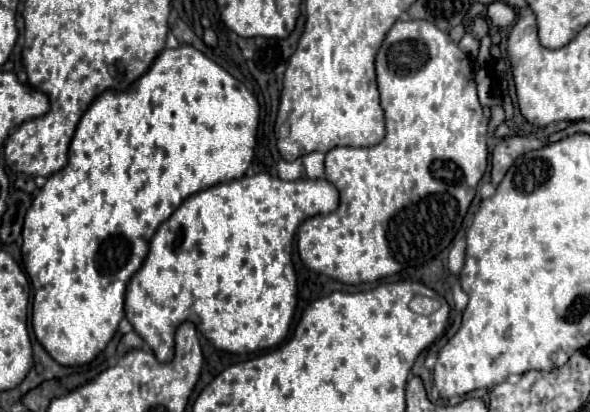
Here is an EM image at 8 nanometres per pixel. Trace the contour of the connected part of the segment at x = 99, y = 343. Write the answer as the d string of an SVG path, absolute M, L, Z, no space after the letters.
M183 44L175 50L165 48L155 58L149 72L145 76L141 76L127 92L115 94L109 90L109 92L103 92L91 104L91 108L81 116L81 122L71 140L67 166L63 170L59 170L57 174L49 176L45 186L35 196L35 200L25 216L25 224L23 224L21 252L23 252L25 272L31 278L31 286L33 286L33 318L31 318L33 332L35 332L37 340L41 342L41 346L49 352L49 356L55 362L59 362L63 366L83 366L83 364L93 362L105 350L109 340L115 336L119 322L125 318L123 306L125 306L127 282L143 264L143 260L149 252L149 240L155 234L155 230L159 228L159 224L165 222L187 196L191 196L199 190L211 188L219 182L229 182L229 180L241 178L245 174L245 170L249 168L253 154L255 154L257 126L259 126L259 104L257 104L255 96L239 80L235 80L227 70L223 70L219 64L215 64L205 54L201 54L199 50L195 50L193 46L187 46L187 44Z

